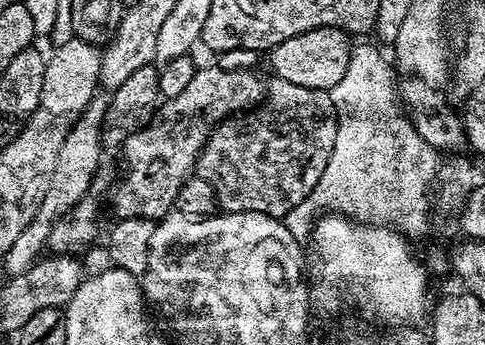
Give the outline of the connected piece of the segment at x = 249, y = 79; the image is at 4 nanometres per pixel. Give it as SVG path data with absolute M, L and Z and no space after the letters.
M222 66L195 69L192 80L180 96L165 99L144 128L140 128L120 147L126 171L110 202L118 218L157 220L174 210L174 201L198 164L198 153L210 131L225 118L240 114L261 103L268 89L250 70L225 70Z

